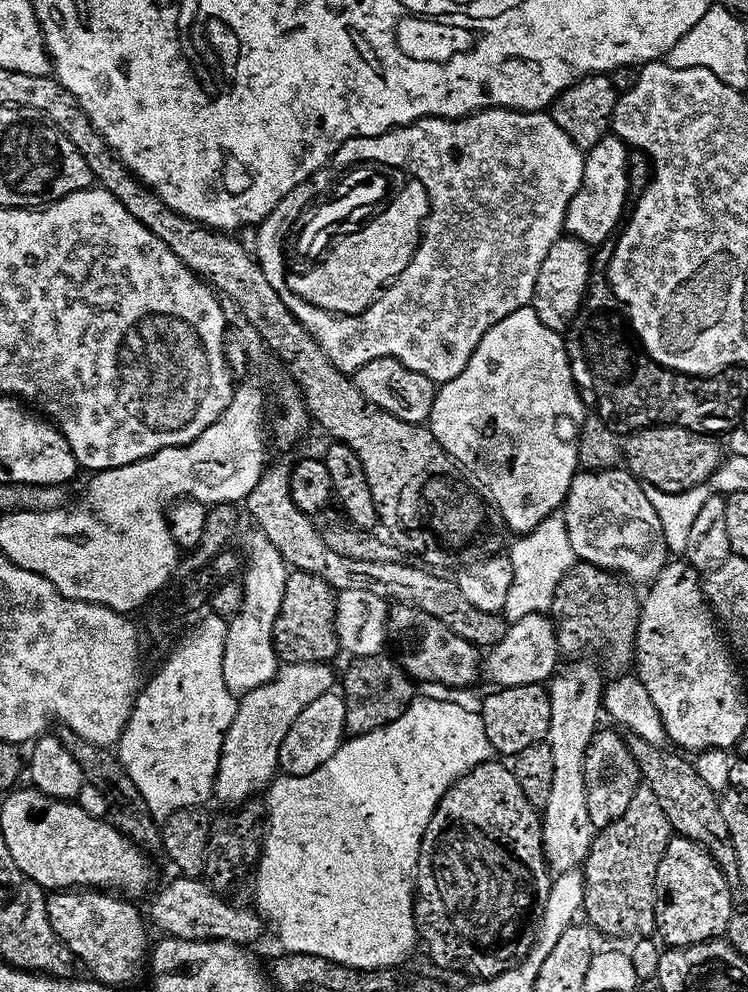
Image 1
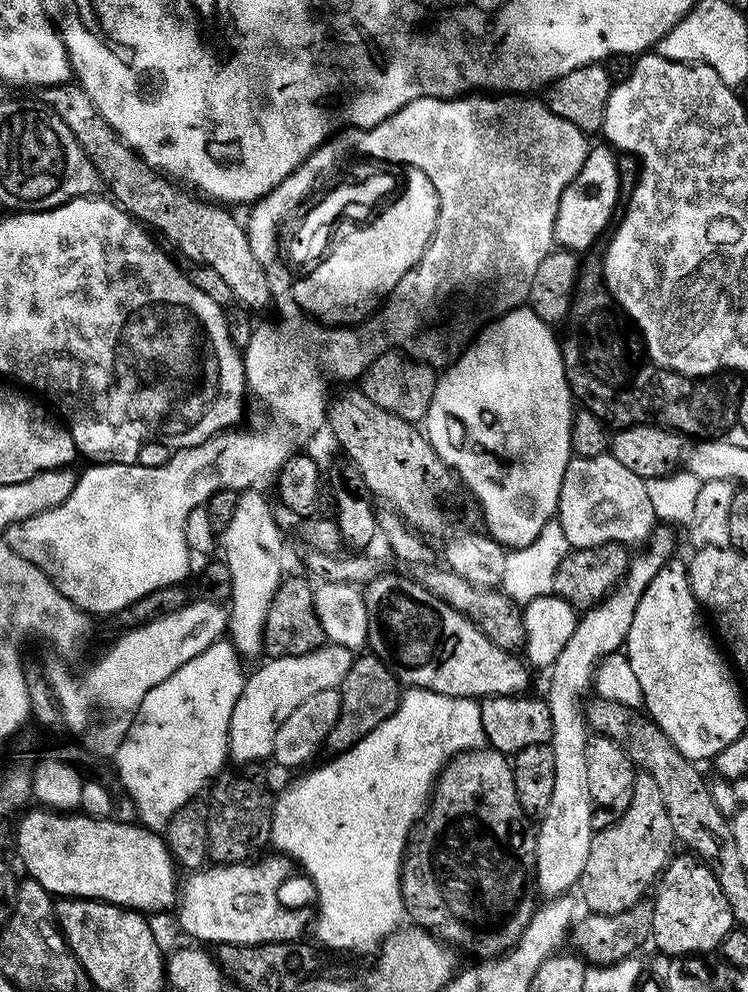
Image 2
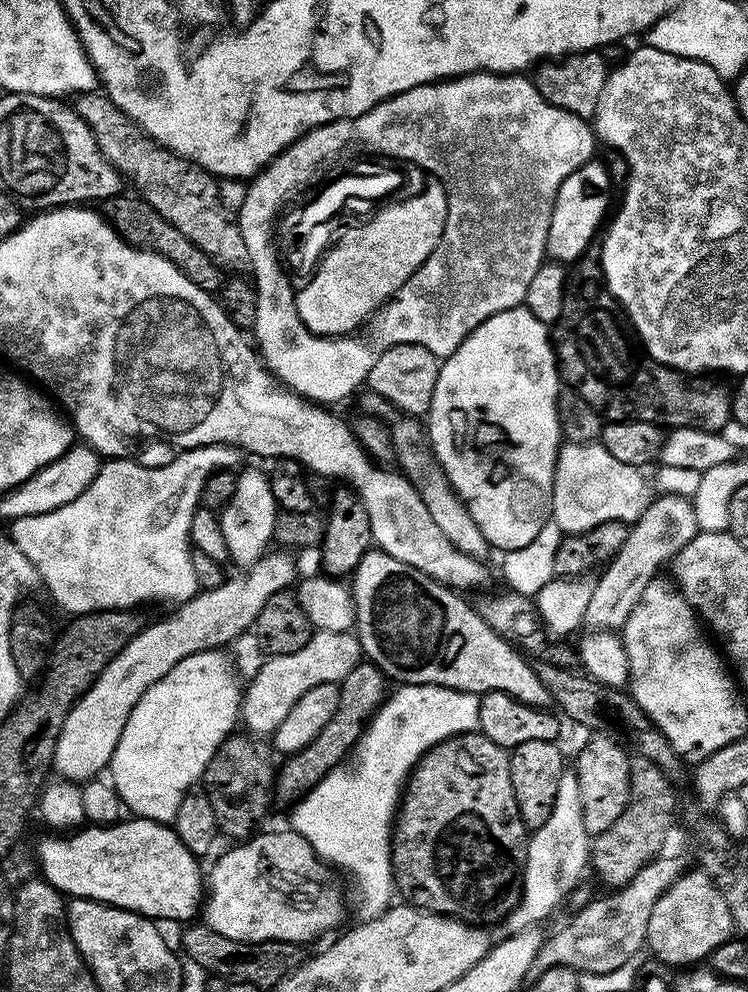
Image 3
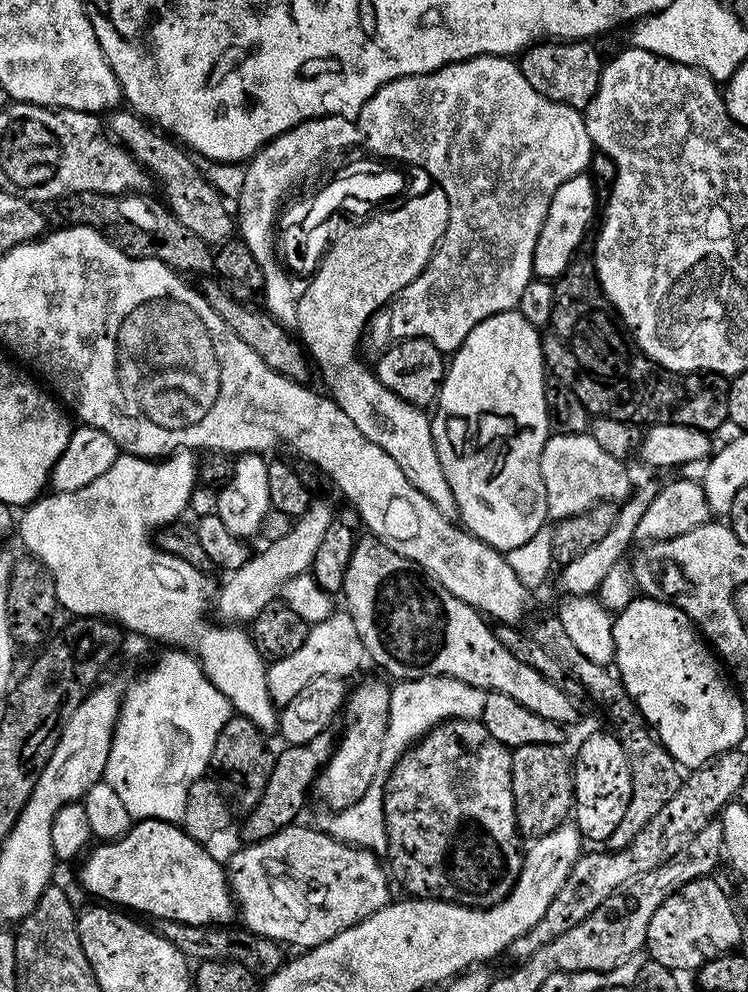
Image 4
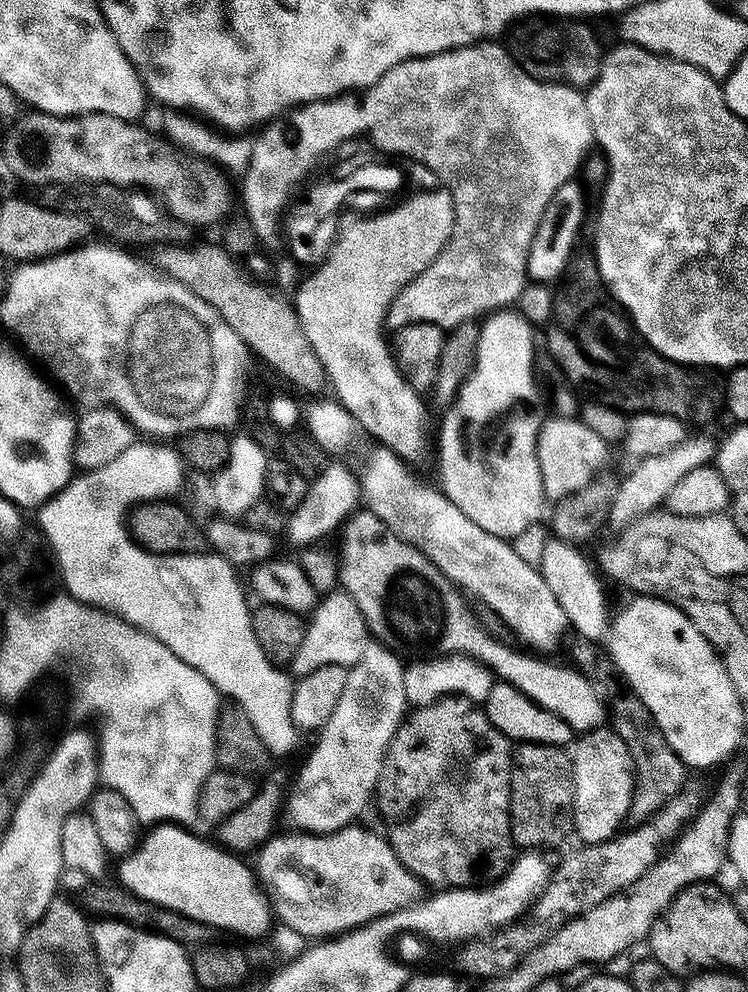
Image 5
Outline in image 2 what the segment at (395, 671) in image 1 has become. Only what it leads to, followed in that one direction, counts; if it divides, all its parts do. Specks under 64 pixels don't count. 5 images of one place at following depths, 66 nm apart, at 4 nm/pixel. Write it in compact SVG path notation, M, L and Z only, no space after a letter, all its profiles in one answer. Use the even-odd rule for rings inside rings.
M371 654L357 655L352 661L350 670L346 670L346 678L340 683L340 713L338 722L334 722L334 730L330 730L327 751L339 754L350 750L370 730L377 728L400 704L402 685L396 675L389 670L384 661Z

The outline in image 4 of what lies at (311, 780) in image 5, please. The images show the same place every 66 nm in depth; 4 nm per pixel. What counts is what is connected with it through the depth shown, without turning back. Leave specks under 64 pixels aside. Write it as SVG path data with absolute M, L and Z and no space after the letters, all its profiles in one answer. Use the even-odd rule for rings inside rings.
M378 678L362 681L349 693L344 707L344 719L348 724L339 735L336 749L328 764L321 769L314 785L315 793L324 794L325 802L337 812L360 801L366 790L377 779L380 760L384 758L384 740L388 735L391 687Z

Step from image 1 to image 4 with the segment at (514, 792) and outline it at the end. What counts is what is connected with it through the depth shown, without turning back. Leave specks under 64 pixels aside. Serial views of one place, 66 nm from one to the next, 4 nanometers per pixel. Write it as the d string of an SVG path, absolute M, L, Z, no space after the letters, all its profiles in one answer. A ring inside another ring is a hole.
M446 720L437 724L426 735L421 736L412 747L406 749L400 759L391 765L392 777L383 781L384 790L384 829L388 835L386 855L392 859L390 872L395 883L405 888L407 895L421 900L451 900L458 904L470 904L474 908L486 908L489 904L502 902L511 894L516 879L524 865L522 837L516 830L516 811L514 810L514 794L512 793L512 752L479 720Z

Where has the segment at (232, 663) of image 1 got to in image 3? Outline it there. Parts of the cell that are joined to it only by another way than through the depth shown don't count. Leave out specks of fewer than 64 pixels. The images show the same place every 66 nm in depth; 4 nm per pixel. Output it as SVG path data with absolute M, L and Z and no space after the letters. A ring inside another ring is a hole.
M254 468L241 471L236 482L233 497L220 509L218 519L231 563L251 566L264 557L273 543L278 509L272 493L272 481L262 471Z

